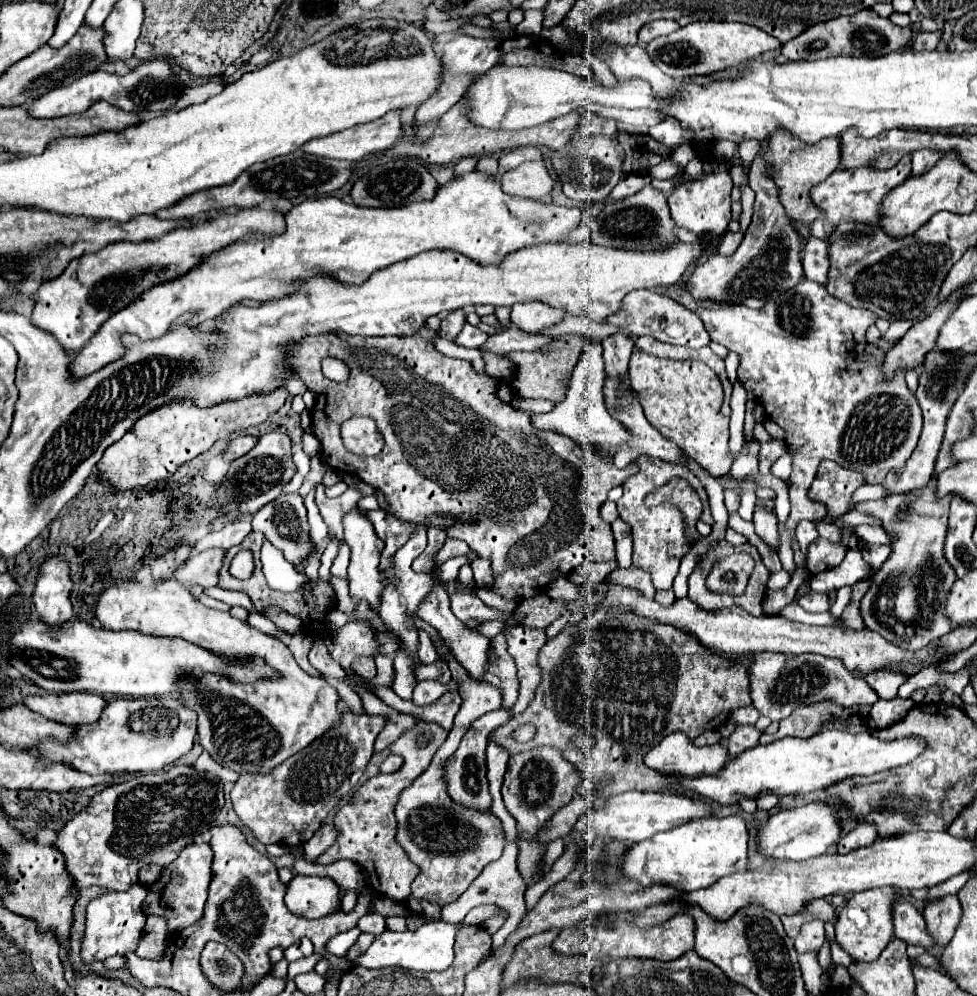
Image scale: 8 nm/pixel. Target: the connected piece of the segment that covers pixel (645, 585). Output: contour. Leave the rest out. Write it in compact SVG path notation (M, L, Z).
M618 567L612 573L608 573L608 579L614 583L620 583L620 585L632 585L632 589L642 589L642 593L646 593L646 597L654 597L654 593L656 593L650 573L640 567L628 567L628 569Z

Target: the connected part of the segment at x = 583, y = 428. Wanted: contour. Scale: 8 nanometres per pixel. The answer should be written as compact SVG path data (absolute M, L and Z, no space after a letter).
M592 341L592 345L584 347L584 353L572 373L566 399L548 413L542 413L542 415L530 413L532 425L540 431L552 431L552 433L570 437L576 445L590 447L600 455L608 453L608 457L614 457L620 445L630 441L634 435L630 433L630 429L626 429L626 425L622 425L620 421L614 421L614 417L606 411L602 401L604 379L606 375L604 375L604 361L602 361L602 345L598 341Z

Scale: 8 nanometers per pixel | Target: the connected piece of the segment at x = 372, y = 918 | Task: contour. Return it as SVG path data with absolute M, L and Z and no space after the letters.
M365 914L357 923L361 932L371 933L375 936L386 930L385 918L380 914Z

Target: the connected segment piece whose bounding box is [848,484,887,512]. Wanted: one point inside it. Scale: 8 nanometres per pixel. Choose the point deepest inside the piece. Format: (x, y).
(867, 492)

